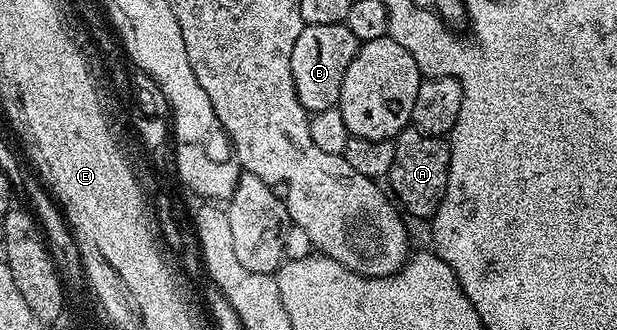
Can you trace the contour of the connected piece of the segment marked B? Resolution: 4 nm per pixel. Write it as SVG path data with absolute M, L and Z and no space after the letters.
M344 22L338 25L310 25L298 33L298 41L294 41L294 53L290 53L290 69L294 77L294 89L298 93L298 101L304 110L311 113L337 106L342 93L342 77L346 77L346 69L350 69L350 61L354 61L358 41L354 33L350 33Z

